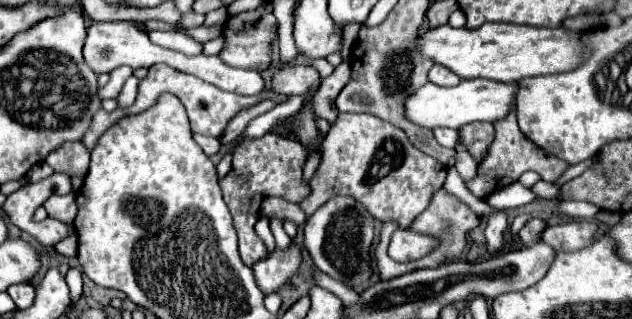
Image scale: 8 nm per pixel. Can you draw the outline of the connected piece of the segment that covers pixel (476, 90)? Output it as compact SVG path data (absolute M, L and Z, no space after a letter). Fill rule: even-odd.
M462 80L454 88L442 88L432 82L424 84L418 88L414 94L410 94L404 100L404 116L414 122L416 126L430 128L434 130L436 126L444 128L460 128L468 122L496 122L504 118L510 110L510 104L516 98L516 84L504 84L504 82L494 82L494 80Z

